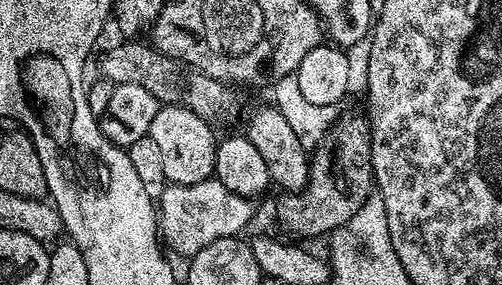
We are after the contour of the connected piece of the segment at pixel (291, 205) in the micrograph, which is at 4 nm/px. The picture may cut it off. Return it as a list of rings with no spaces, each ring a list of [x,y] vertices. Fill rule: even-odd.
[[[361,112],[358,113],[346,113],[337,118],[334,124],[326,130],[326,136],[318,142],[316,148],[313,150],[312,156],[310,157],[310,177],[306,180],[306,185],[298,193],[287,193],[281,194],[282,198],[278,201],[278,221],[291,233],[291,238],[302,239],[298,237],[322,237],[325,238],[327,235],[334,232],[336,229],[343,228],[350,220],[352,215],[356,215],[356,211],[360,211],[360,207],[370,198],[370,194],[375,192],[376,186],[374,184],[374,168],[372,167],[372,155],[370,154],[370,123],[369,120]]]

